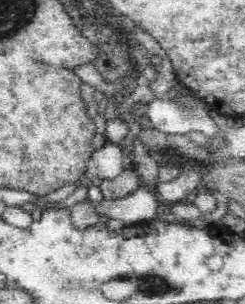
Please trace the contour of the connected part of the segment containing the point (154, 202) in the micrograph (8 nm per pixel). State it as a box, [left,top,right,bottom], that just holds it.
[86,187,161,228]

